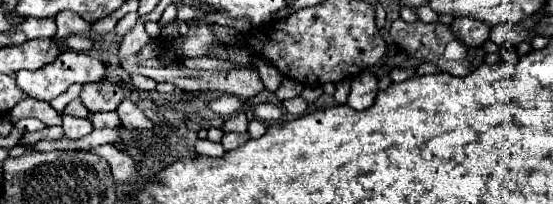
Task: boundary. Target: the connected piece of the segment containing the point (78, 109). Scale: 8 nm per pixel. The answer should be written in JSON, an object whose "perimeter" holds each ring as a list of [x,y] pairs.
{"perimeter":[[[77,98],[77,100],[73,100],[73,102],[69,102],[67,106],[65,106],[65,110],[63,110],[63,114],[69,114],[69,116],[87,116],[89,118],[89,110],[81,104],[81,100]]]}

